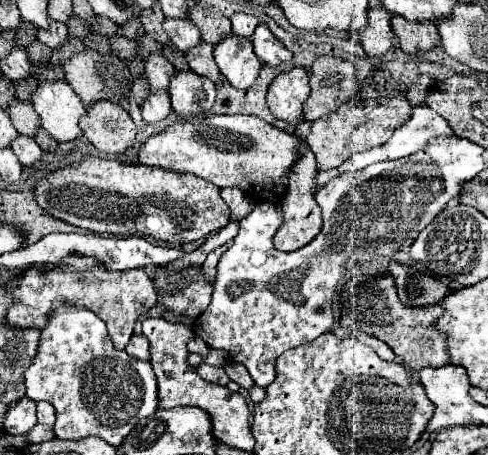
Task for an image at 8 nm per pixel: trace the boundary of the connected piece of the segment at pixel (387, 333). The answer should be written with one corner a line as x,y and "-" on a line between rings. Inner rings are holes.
382,277
360,283
356,279
344,285
340,295
342,301
342,327
350,327
352,331
362,331
374,335
384,341
394,355
402,361
410,371
420,371
424,367
442,367
450,363
448,355
448,337
438,331
434,325
442,317
442,305
428,305
426,309
410,309
398,301
394,279

